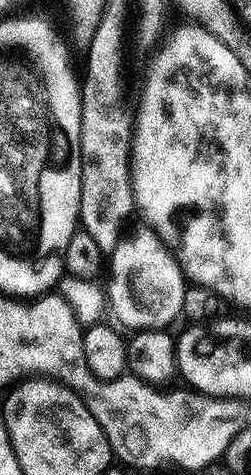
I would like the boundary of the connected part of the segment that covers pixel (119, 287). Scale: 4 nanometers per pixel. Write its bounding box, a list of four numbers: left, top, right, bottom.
[108,225,188,332]

